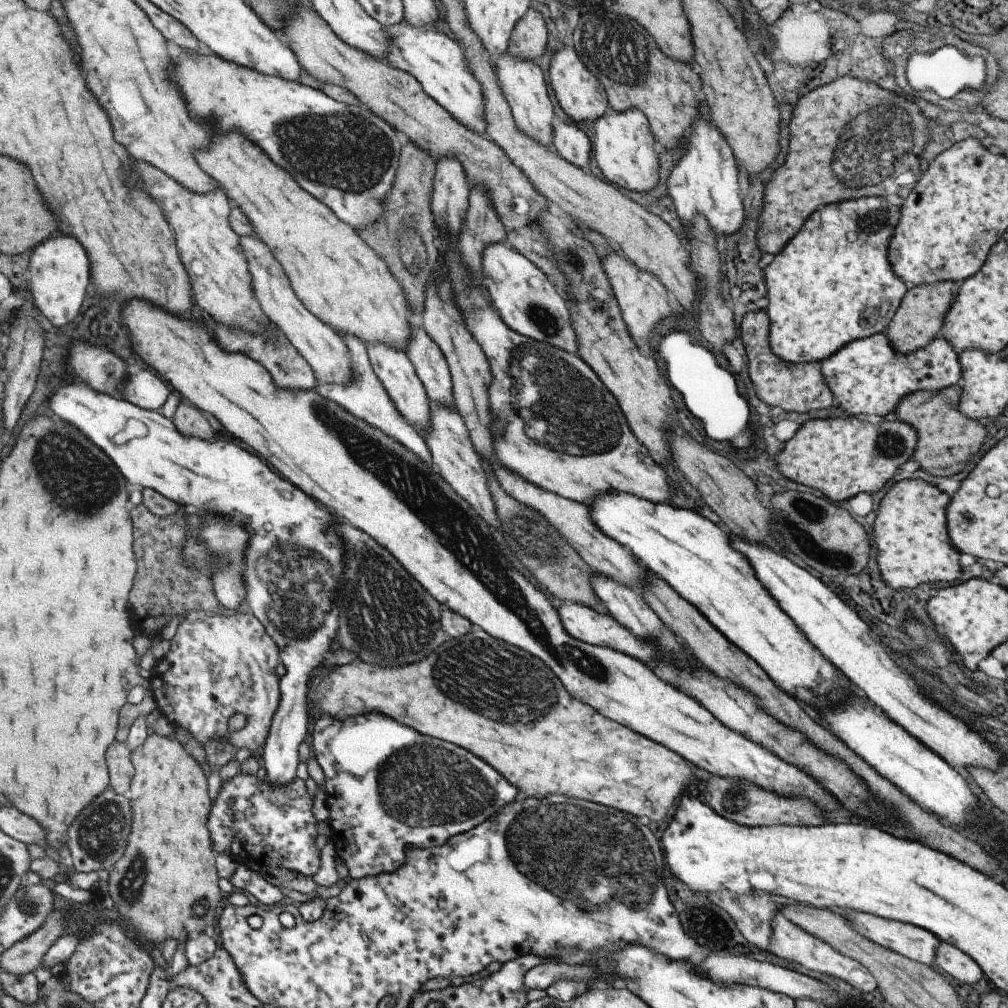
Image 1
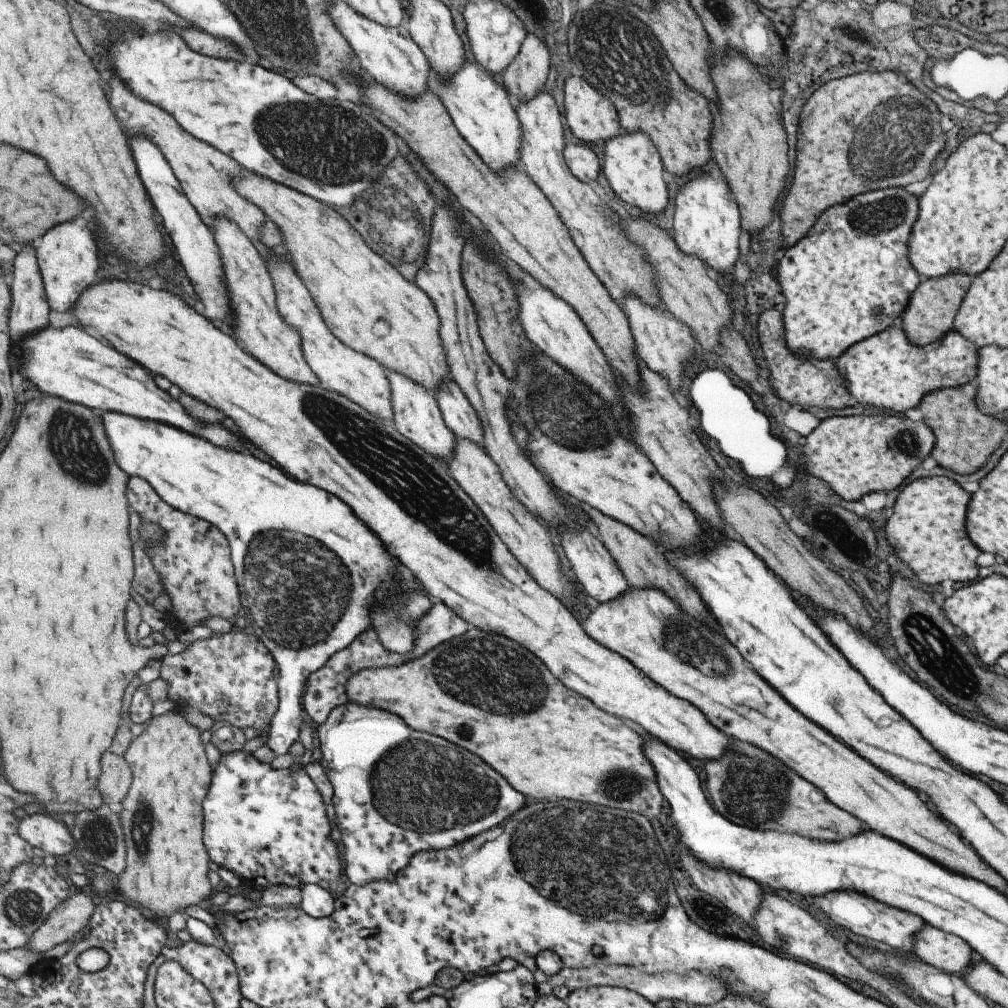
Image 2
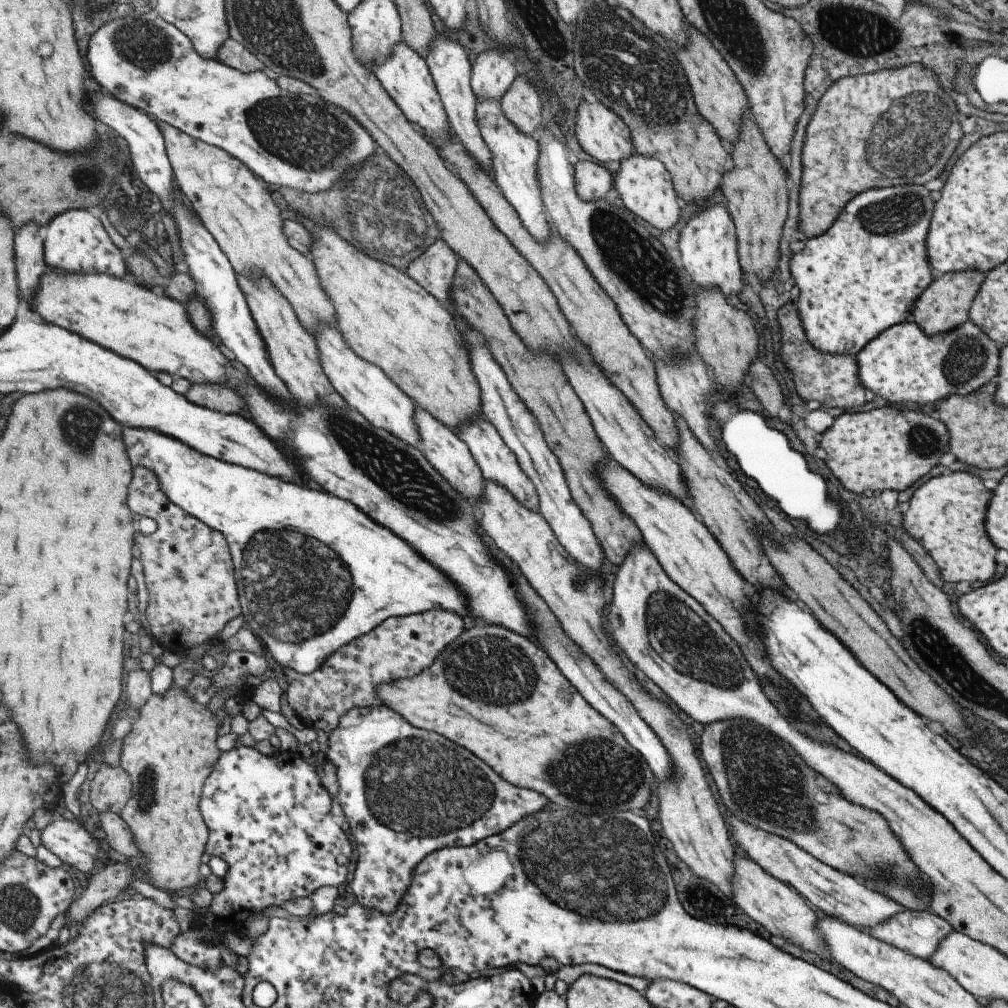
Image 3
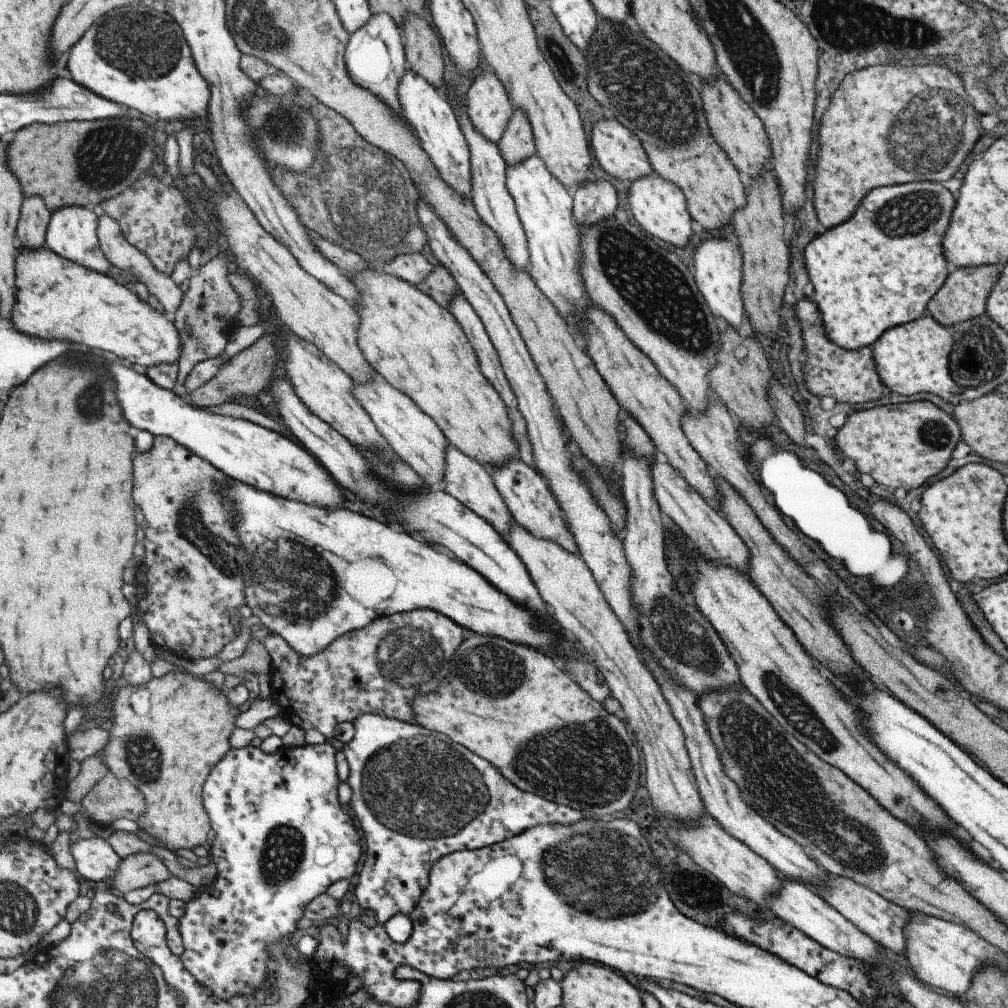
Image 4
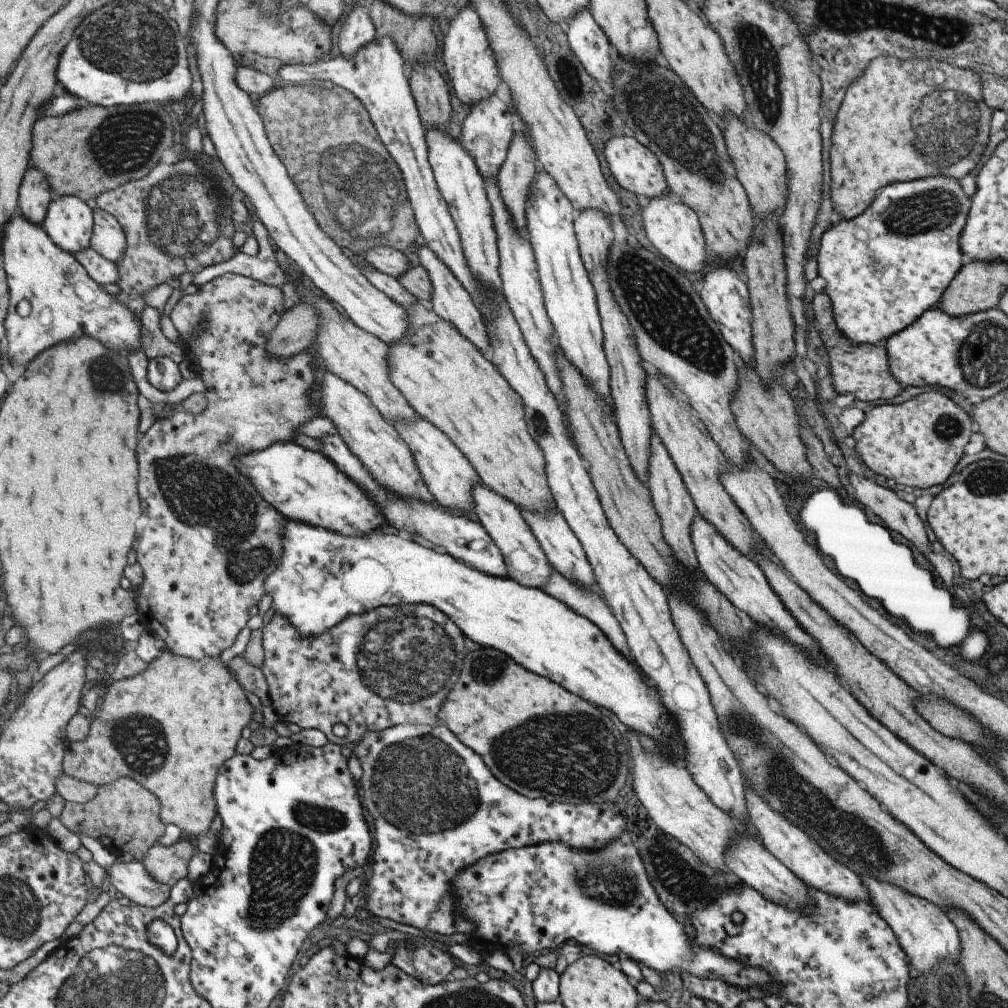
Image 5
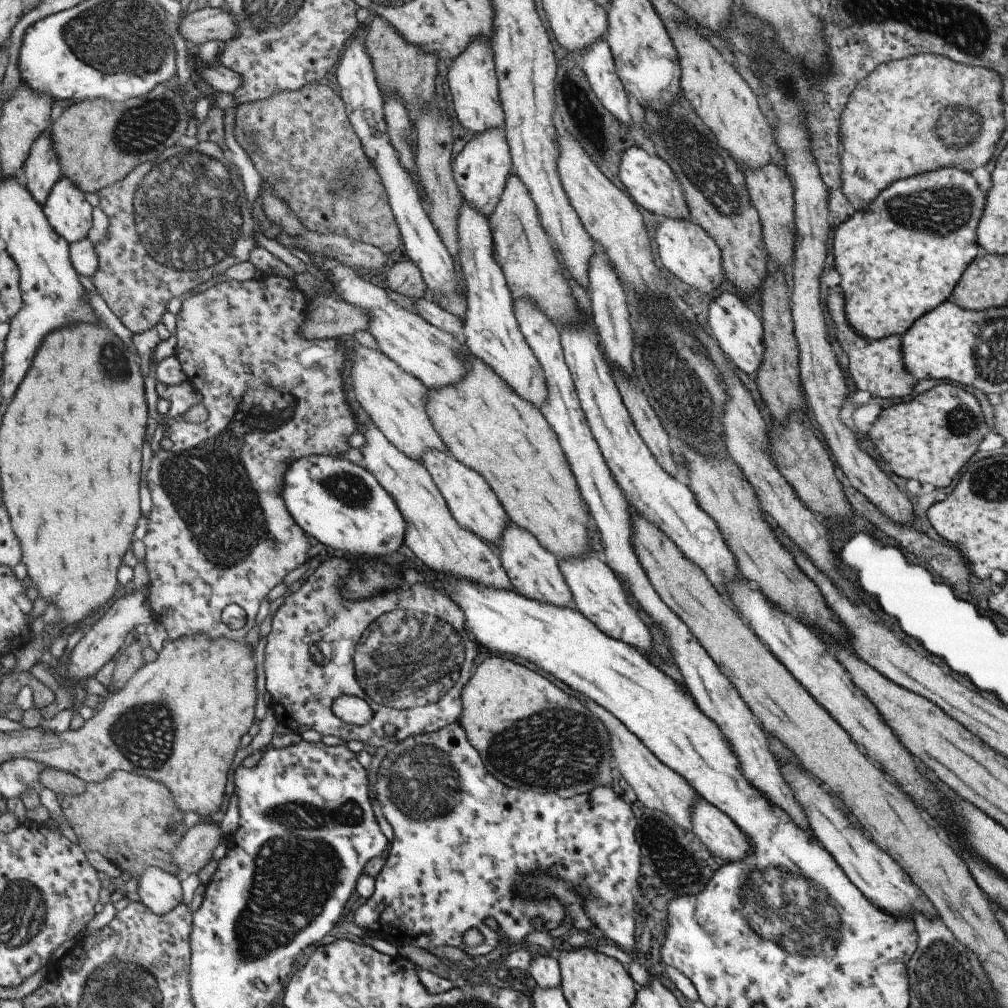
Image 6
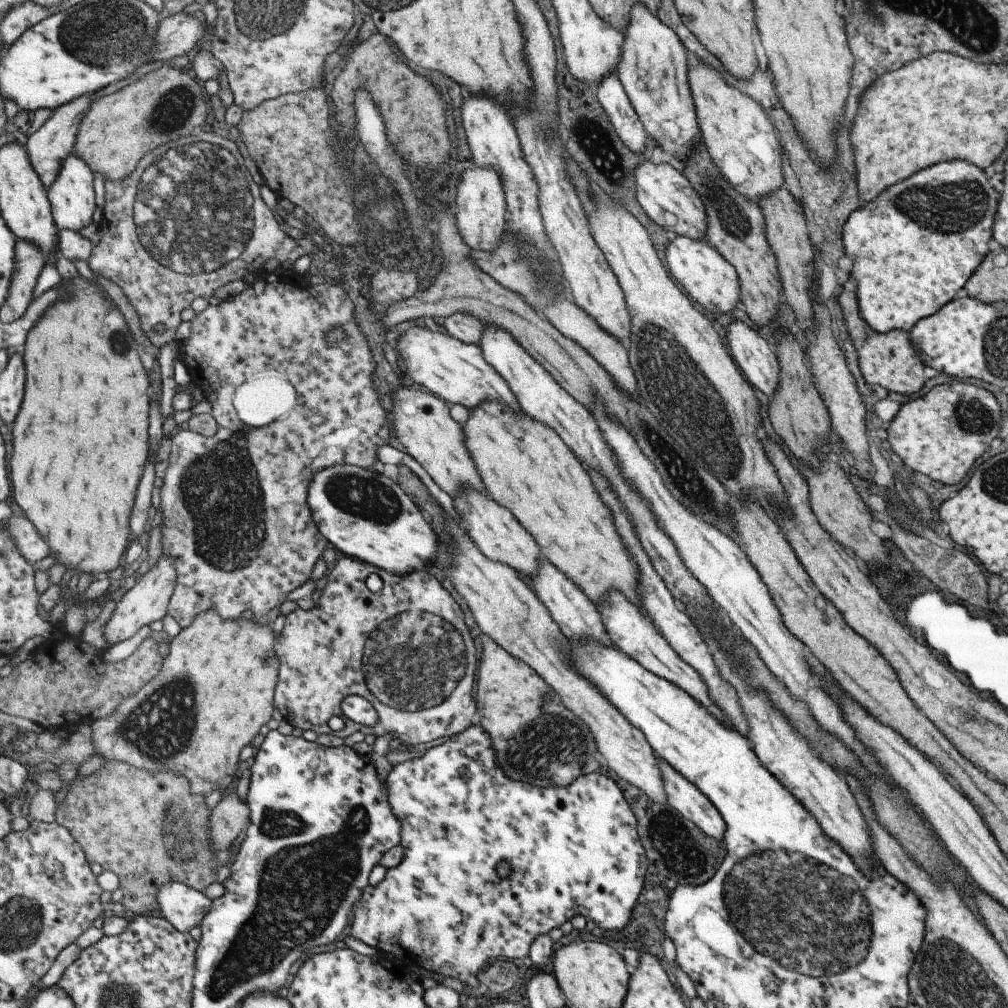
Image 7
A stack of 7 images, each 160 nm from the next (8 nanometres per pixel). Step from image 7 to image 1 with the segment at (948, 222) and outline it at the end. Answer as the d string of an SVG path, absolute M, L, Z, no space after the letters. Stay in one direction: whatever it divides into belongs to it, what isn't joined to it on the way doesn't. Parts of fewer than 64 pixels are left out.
M859 197L849 199L838 203L829 203L825 206L816 208L801 225L797 234L790 238L786 245L774 256L764 269L764 283L766 286L766 298L769 301L764 311L769 319L768 343L771 352L776 357L790 363L808 363L820 362L831 356L836 350L839 350L848 342L871 336L875 333L881 333L888 327L892 316L895 314L903 295L906 293L906 284L896 277L890 269L890 262L886 255L888 254L888 242L894 233L894 228L898 223L900 215L900 206L890 204L884 197Z

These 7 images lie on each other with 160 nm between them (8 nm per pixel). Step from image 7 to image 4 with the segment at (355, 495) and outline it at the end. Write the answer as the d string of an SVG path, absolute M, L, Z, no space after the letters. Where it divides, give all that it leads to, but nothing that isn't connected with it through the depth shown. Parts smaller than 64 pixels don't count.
M111 360L111 372L119 380L119 400L125 416L133 426L139 426L139 430L151 432L155 437L173 438L230 478L247 482L249 486L257 486L257 490L261 488L269 494L313 506L343 507L343 496L327 470L321 468L311 454L307 454L291 440L247 420L206 412L177 396L172 390L157 386L148 375L138 374L117 360Z

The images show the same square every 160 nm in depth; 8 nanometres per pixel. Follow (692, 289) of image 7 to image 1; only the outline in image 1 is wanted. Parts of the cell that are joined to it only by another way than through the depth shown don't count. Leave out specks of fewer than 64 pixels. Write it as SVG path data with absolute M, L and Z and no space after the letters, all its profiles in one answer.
M628 108L621 113L613 112L594 120L592 152L596 168L604 180L627 188L631 192L649 192L657 184L658 147L651 134L645 115L637 108Z

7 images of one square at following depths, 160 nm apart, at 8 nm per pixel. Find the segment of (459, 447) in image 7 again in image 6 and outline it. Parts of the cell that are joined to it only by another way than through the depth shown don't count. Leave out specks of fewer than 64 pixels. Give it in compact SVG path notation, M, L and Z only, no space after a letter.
M346 341L351 350L348 360L351 366L351 384L353 396L359 406L365 410L371 422L410 459L422 464L422 455L427 451L441 451L448 454L437 431L430 423L426 413L426 391L428 388L414 376L401 370L387 355L375 352L354 341Z

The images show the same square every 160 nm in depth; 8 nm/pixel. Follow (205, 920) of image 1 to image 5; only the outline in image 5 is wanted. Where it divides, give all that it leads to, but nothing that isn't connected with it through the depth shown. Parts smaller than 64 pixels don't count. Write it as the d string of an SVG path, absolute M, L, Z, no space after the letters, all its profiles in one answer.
M165 648L147 668L132 677L125 677L113 682L105 694L104 701L100 706L98 716L93 720L89 736L85 740L69 742L67 753L64 756L64 772L73 778L97 785L103 786L111 784L121 777L131 777L138 780L143 786L152 790L159 798L162 804L160 818L165 824L175 824L181 828L182 835L199 836L203 832L208 832L211 822L217 818L217 801L215 800L215 785L218 782L220 770L238 754L238 742L241 739L241 732L249 722L253 720L253 706L247 700L247 691L237 678L237 675L221 662L219 657L205 657L197 660L193 657L178 655L169 648Z

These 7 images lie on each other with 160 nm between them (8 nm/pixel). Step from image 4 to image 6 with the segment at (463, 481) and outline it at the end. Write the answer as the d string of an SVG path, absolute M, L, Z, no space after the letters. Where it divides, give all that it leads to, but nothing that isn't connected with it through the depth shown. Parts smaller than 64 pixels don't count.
M510 524L502 534L502 541L495 549L500 558L502 567L507 573L515 592L525 598L549 603L556 607L571 607L572 596L569 587L565 584L565 579L558 567L558 560L550 552L544 551L526 530Z

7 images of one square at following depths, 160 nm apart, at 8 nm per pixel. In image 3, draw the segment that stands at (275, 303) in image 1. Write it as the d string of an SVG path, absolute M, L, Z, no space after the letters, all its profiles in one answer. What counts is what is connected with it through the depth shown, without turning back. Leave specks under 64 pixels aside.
M322 325L313 334L313 338L320 355L321 370L324 370L331 386L346 402L346 406L357 411L375 428L380 428L405 444L417 448L420 434L414 421L414 402L403 394L378 366L359 358L345 344L335 328Z

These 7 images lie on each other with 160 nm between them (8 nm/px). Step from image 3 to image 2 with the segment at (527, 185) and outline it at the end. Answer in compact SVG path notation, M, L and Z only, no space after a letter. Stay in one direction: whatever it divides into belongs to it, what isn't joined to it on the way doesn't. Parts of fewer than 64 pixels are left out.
M466 60L453 75L446 75L445 79L439 79L433 71L429 70L427 86L429 91L441 99L465 142L494 173L515 168L515 162L520 159L522 134L515 104L504 88L493 81L493 78L475 62L469 64Z

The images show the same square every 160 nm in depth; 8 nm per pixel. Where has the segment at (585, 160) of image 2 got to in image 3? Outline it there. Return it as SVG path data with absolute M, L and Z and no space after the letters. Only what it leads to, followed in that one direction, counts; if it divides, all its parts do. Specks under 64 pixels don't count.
M579 161L574 166L574 189L585 202L602 199L611 190L613 175L595 162Z

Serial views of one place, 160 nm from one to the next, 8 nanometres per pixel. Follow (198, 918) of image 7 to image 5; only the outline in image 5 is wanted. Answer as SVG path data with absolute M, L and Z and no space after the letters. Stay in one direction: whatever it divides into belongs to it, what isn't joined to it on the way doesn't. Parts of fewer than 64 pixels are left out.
M141 861L118 864L106 872L106 883L111 883L132 903L156 909L165 904L173 887L159 882Z

